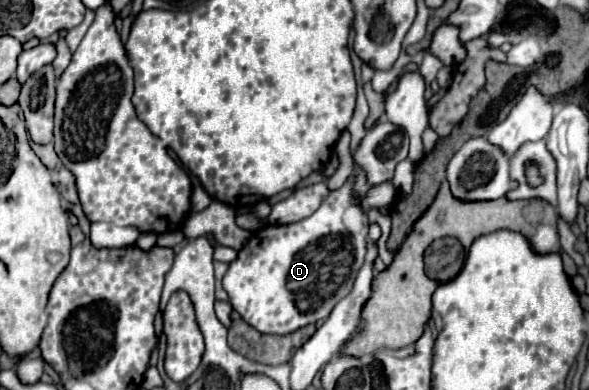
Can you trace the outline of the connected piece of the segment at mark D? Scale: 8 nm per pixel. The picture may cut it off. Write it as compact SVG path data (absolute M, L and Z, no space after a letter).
M345 183L343 187L331 191L331 195L321 203L321 207L319 207L313 215L309 215L307 219L301 219L301 221L291 223L291 225L267 225L267 227L263 227L263 229L259 229L259 231L255 231L255 233L251 235L251 239L247 241L247 245L237 253L237 259L229 263L229 271L227 271L225 277L223 277L223 289L225 289L227 295L229 295L229 303L231 303L233 309L243 317L243 321L247 321L251 327L255 327L255 329L261 331L261 333L289 335L289 333L293 333L293 331L297 331L297 329L301 329L301 327L305 327L305 325L309 325L309 323L321 323L323 319L329 317L331 309L333 309L345 295L349 295L349 291L353 291L353 283L355 283L355 279L357 279L357 273L359 273L359 269L361 269L363 263L365 263L365 255L351 253L351 249L353 249L353 251L363 251L363 249L365 249L365 235L367 235L365 227L361 227L359 233L351 233L351 231L347 229L347 225L343 223L343 215L345 215L345 211L347 211L347 207L357 205L357 203L359 203L359 201L353 197L353 185L351 185L351 183Z

